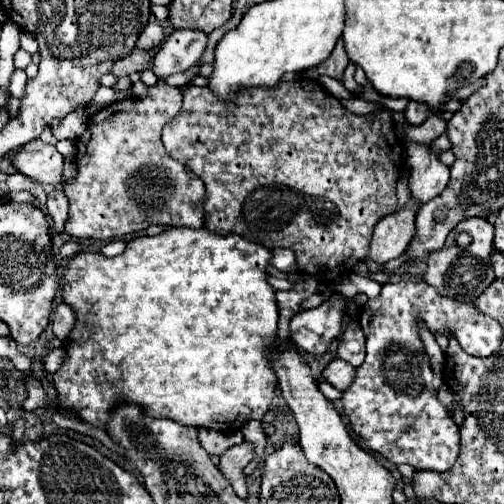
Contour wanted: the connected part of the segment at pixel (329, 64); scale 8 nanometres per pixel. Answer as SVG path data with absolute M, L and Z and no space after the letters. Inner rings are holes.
M339 41L333 49L333 53L329 55L329 59L325 63L321 63L319 67L311 69L308 73L308 77L311 79L317 79L321 75L329 75L337 81L343 81L343 71L345 67L349 65L349 59L347 59L347 53L345 53L345 47L343 47L343 41Z

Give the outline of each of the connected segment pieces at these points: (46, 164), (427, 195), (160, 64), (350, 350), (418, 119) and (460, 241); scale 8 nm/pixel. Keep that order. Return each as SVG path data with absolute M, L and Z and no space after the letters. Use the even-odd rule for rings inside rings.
M41 139L29 141L27 145L19 147L13 157L13 167L17 173L35 179L37 183L45 185L47 189L61 189L63 179L63 155L53 147L43 143Z
M407 143L405 163L411 167L411 195L417 197L421 203L427 203L429 199L437 197L441 189L447 187L449 167L439 161L439 153L435 153L431 145Z
M173 31L155 53L151 69L159 79L165 79L173 73L181 73L199 61L205 47L207 35L203 31Z
M349 321L341 335L341 343L337 347L337 357L351 363L353 367L359 367L365 357L365 337L357 321Z
M409 101L409 105L407 105L407 109L405 109L403 115L405 115L405 119L407 119L409 125L421 125L431 115L431 111L423 103Z
M473 217L461 221L447 237L445 245L429 255L425 281L435 287L441 295L473 303L493 281L493 267L491 267L491 251L493 251L493 225L487 219Z

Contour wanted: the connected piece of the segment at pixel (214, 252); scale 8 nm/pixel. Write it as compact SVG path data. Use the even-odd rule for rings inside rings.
M171 227L165 233L155 237L131 239L127 243L127 249L121 255L111 259L97 251L79 251L73 259L69 259L67 269L61 277L63 301L75 311L77 321L67 341L63 343L65 361L53 373L53 385L57 389L57 407L61 411L71 411L75 417L99 429L107 429L109 411L113 411L121 403L135 403L143 409L145 415L155 419L173 419L181 425L189 425L197 429L205 427L221 433L235 433L251 419L261 421L273 401L275 385L277 385L277 377L273 375L273 369L269 365L271 345L275 345L275 339L277 339L277 317L279 317L275 289L267 283L269 275L265 273L265 267L269 265L269 255L271 255L269 249L257 243L249 243L239 235L213 235L211 231L189 229L189 227L181 227L181 229Z

